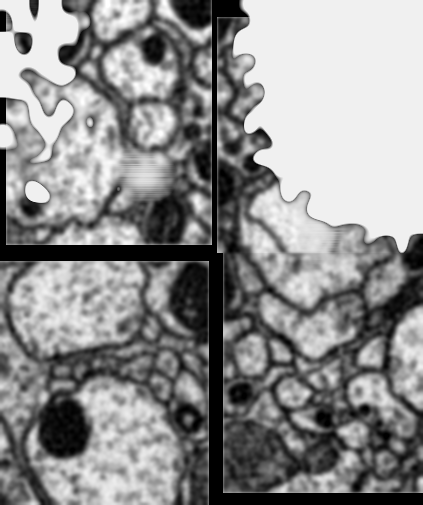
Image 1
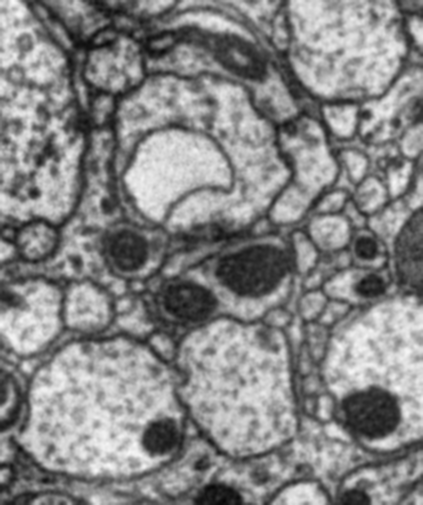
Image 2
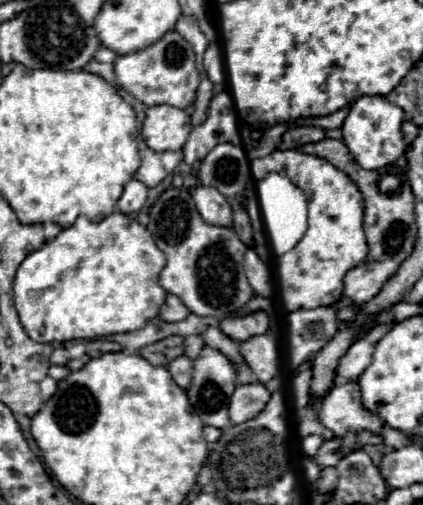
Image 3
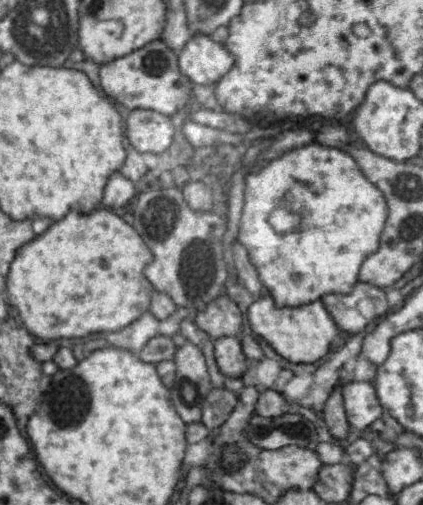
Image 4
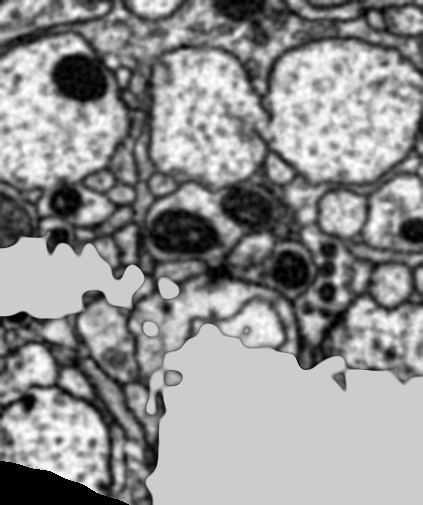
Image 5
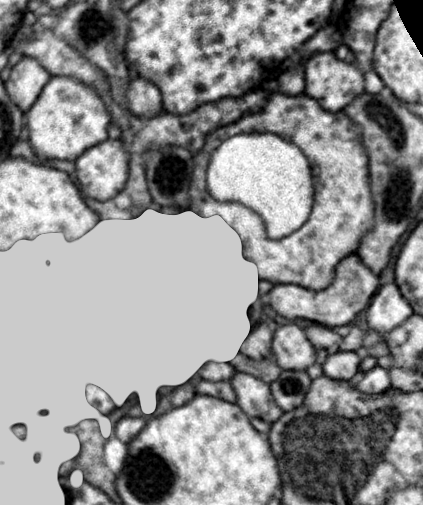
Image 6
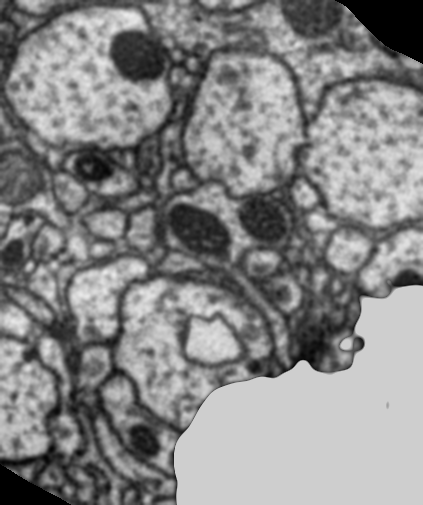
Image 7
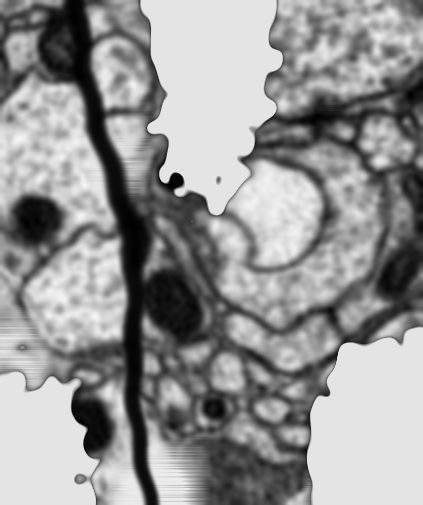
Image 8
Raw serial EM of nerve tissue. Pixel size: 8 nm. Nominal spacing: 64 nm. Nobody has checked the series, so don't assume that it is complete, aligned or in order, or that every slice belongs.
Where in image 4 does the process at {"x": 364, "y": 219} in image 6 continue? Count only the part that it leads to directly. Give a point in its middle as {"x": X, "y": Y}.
{"x": 345, "y": 215}

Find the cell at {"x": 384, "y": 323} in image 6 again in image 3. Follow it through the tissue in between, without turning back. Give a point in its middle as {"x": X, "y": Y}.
{"x": 359, "y": 357}

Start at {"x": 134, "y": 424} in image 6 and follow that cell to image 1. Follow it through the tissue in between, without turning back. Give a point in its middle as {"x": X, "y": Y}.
{"x": 57, "y": 386}

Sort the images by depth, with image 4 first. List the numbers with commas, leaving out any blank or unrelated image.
4, 7, 3, 5, 1, 2, 8, 6

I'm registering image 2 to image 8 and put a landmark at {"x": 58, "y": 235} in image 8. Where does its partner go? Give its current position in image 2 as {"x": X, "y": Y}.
{"x": 181, "y": 418}

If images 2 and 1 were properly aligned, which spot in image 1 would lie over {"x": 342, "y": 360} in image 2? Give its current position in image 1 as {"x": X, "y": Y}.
{"x": 113, "y": 400}

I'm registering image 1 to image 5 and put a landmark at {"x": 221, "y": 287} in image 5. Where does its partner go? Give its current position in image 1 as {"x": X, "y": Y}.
{"x": 248, "y": 252}

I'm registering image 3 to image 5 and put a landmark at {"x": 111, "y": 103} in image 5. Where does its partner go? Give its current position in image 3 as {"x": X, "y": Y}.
{"x": 92, "y": 379}

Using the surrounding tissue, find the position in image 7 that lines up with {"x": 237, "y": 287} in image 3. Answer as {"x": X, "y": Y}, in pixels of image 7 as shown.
{"x": 175, "y": 238}

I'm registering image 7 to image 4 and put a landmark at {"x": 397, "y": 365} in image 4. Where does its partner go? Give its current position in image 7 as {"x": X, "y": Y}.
{"x": 28, "y": 369}

